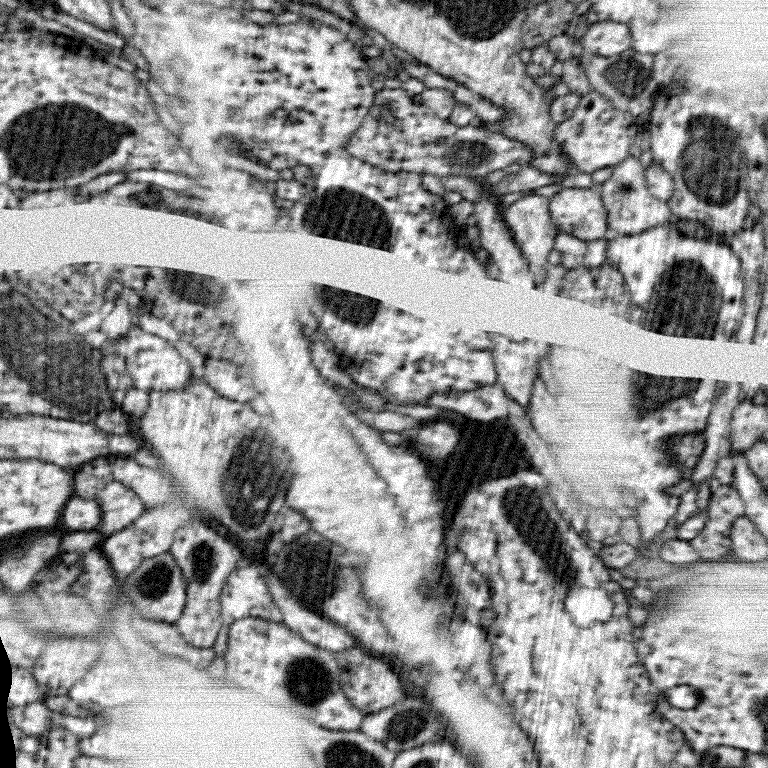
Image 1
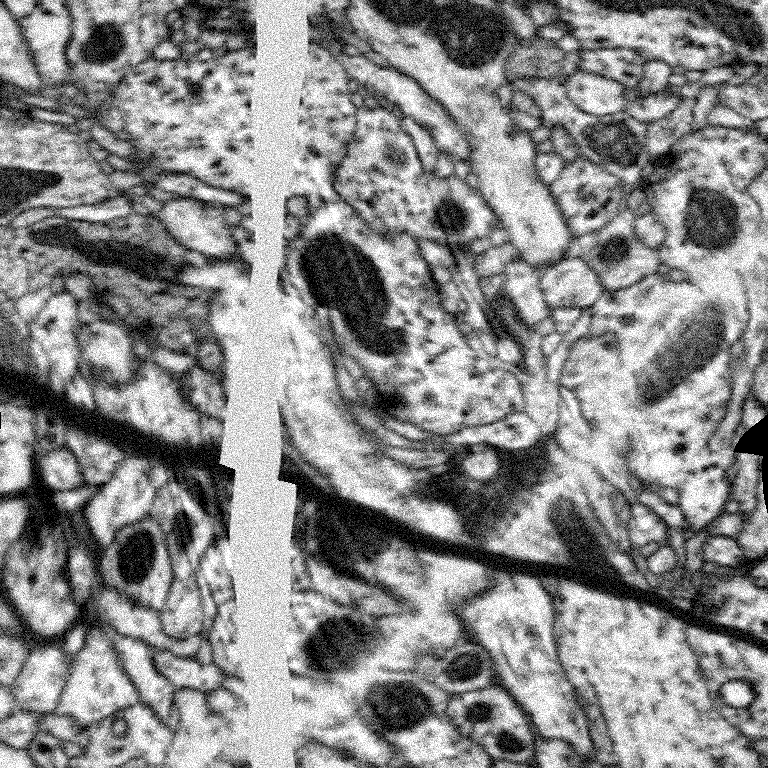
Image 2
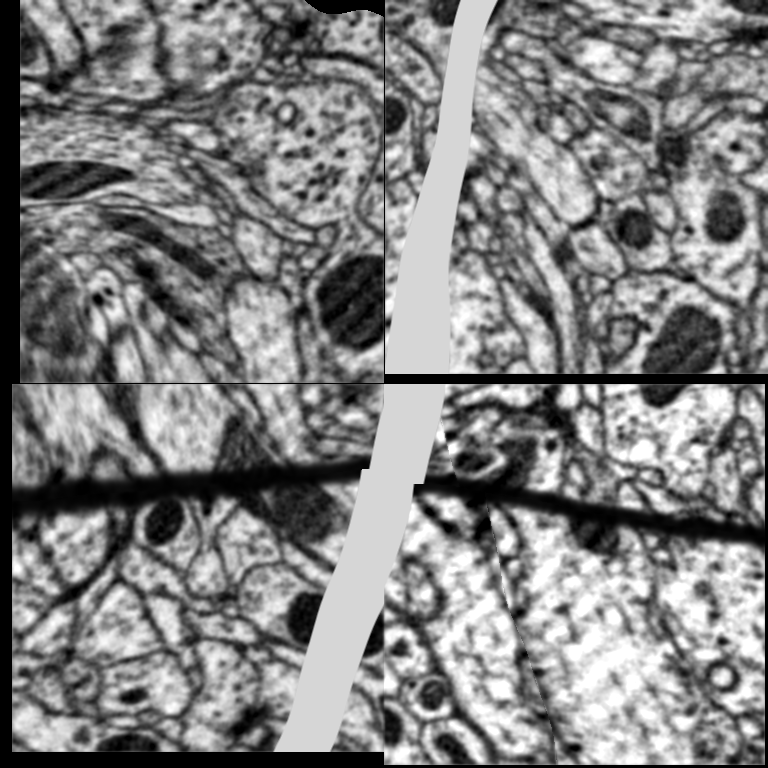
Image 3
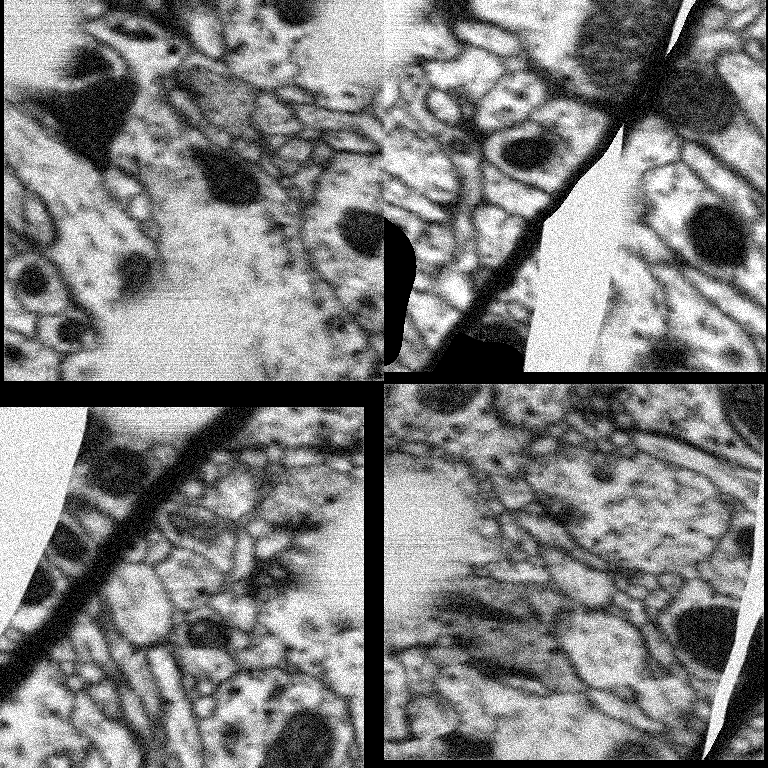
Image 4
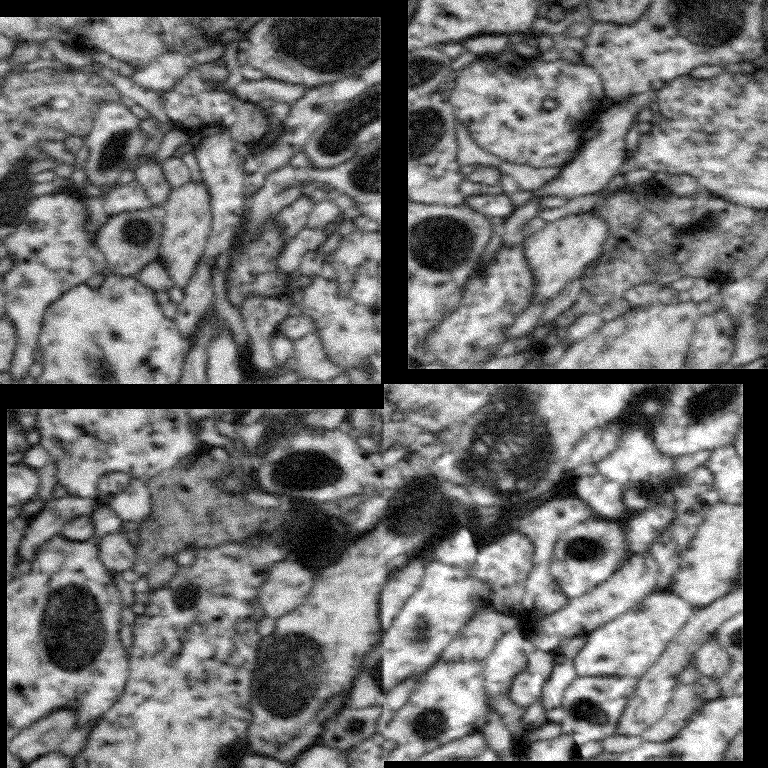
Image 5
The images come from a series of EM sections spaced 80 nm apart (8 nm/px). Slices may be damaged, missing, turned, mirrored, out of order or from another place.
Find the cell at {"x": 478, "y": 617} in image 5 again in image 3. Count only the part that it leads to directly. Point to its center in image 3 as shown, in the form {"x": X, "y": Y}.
{"x": 241, "y": 632}

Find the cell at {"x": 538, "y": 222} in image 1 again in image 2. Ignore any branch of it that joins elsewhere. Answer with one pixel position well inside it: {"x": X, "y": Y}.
{"x": 522, "y": 284}

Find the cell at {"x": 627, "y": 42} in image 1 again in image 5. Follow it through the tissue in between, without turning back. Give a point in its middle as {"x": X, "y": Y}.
{"x": 165, "y": 72}

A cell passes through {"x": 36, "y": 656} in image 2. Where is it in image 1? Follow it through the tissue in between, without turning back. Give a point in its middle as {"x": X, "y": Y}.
{"x": 63, "y": 664}

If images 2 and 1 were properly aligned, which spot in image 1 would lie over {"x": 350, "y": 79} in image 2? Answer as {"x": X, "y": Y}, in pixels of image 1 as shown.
{"x": 365, "y": 65}

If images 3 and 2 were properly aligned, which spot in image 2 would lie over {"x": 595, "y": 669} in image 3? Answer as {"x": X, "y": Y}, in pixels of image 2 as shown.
{"x": 626, "y": 690}

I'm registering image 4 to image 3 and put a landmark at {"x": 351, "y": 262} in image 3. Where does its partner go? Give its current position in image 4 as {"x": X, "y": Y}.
{"x": 700, "y": 606}

